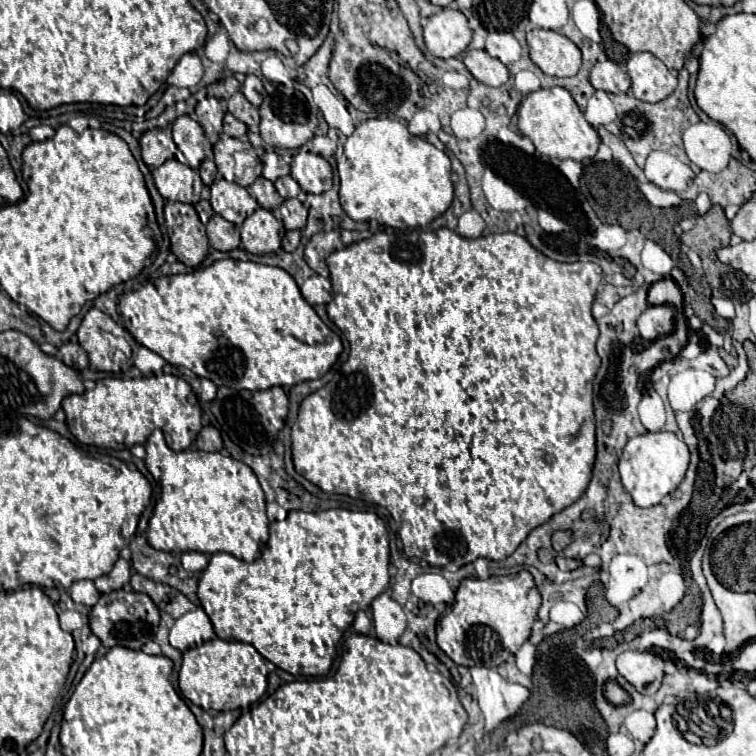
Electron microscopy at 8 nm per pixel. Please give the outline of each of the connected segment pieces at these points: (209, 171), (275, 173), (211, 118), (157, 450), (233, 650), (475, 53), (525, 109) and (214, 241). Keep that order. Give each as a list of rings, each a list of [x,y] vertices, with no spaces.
[[[205,160],[200,168],[199,168],[199,173],[202,181],[206,185],[211,185],[214,181],[214,174],[216,173],[216,165],[213,161],[211,160]]]
[[[264,150],[264,152],[260,154],[260,160],[262,160],[262,164],[264,164],[262,176],[268,178],[270,182],[276,182],[278,178],[290,174],[290,166],[288,166],[276,152],[266,152],[266,150]]]
[[[207,96],[197,103],[191,117],[202,126],[206,135],[219,134],[223,129],[225,112],[221,100]]]
[[[154,430],[146,442],[146,468],[152,474],[152,478],[160,484],[160,500],[154,506],[154,514],[150,518],[146,532],[152,548],[172,554],[182,554],[188,550],[204,554],[228,552],[244,562],[252,562],[260,556],[268,540],[268,518],[264,492],[250,466],[220,452],[202,452],[202,450],[174,452],[164,442],[162,430]]]
[[[208,640],[184,652],[180,670],[180,692],[192,704],[204,710],[250,710],[266,692],[266,660],[244,642]]]
[[[468,50],[464,56],[464,64],[470,74],[486,86],[498,88],[508,82],[508,68],[498,58],[488,56],[484,50]]]
[[[554,86],[554,88],[540,88],[536,92],[530,92],[520,108],[518,108],[518,130],[532,140],[536,146],[536,152],[542,156],[558,158],[558,160],[586,160],[593,159],[598,152],[598,132],[586,122],[584,114],[576,106],[574,98],[566,88]]]
[[[218,214],[210,218],[210,222],[206,224],[206,232],[210,246],[220,252],[230,252],[240,246],[240,232],[236,230],[236,226]]]

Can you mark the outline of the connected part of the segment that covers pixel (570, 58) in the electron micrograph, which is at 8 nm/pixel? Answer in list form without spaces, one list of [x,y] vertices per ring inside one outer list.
[[[530,30],[526,34],[530,60],[548,76],[574,76],[582,66],[576,44],[554,30]]]

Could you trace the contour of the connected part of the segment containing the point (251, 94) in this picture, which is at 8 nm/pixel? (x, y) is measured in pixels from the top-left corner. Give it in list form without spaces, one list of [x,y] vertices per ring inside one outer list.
[[[248,74],[248,76],[246,76],[244,84],[242,84],[242,94],[244,94],[244,96],[248,98],[248,102],[254,104],[254,106],[260,106],[262,100],[264,100],[264,96],[266,96],[260,78],[254,76],[254,74]]]

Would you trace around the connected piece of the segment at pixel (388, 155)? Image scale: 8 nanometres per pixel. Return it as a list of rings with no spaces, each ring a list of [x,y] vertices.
[[[376,118],[362,122],[344,144],[344,154],[337,159],[340,178],[339,198],[344,212],[356,222],[376,220],[382,226],[392,228],[424,228],[434,218],[444,214],[454,199],[454,184],[450,180],[450,158],[434,148],[430,142],[412,136],[408,128],[390,118]]]

